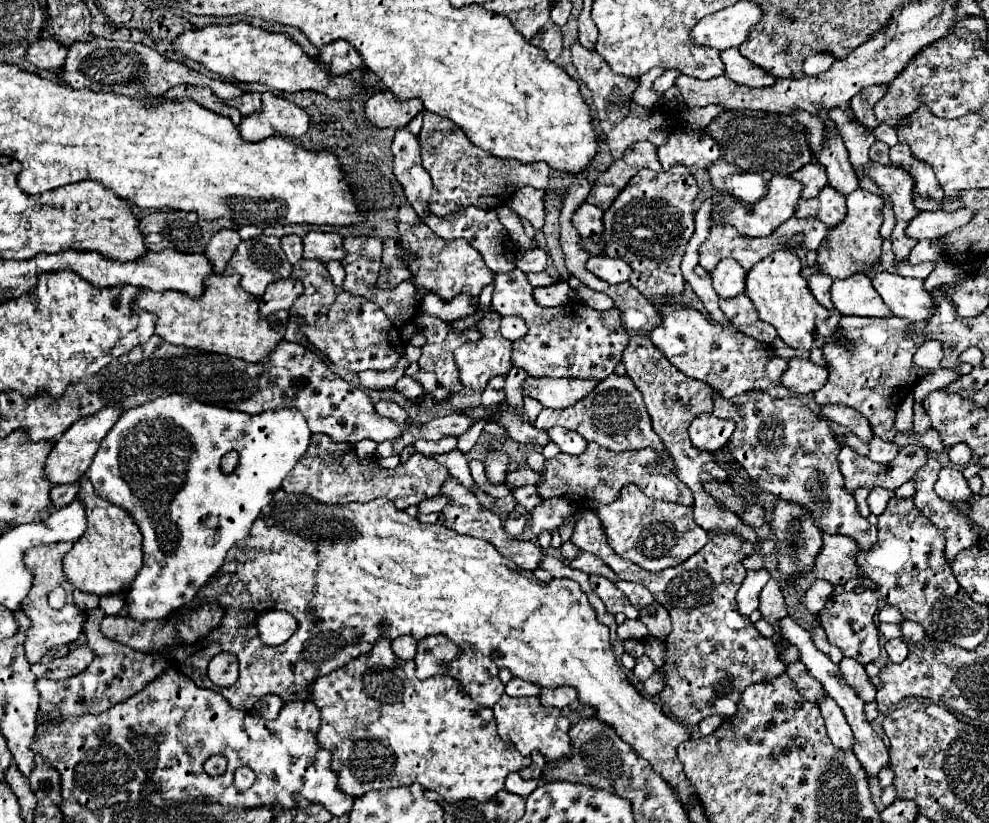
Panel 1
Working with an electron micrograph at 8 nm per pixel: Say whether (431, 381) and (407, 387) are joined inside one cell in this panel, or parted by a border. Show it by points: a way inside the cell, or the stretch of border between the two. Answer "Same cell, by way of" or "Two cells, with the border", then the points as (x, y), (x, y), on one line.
Two cells, with the border (411, 377), (413, 378), (413, 380), (419, 382), (421, 386), (423, 386), (423, 389), (426, 394)

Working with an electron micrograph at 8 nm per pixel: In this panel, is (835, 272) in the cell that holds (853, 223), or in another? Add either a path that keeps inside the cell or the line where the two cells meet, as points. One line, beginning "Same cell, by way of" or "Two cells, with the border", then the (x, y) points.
Same cell, by way of (845, 247)

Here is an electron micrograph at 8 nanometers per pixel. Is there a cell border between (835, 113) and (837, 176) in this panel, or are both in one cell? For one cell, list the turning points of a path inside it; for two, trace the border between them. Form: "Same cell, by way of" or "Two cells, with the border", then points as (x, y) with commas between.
Two cells, with the border (828, 109), (829, 117), (836, 123), (837, 129), (844, 139), (849, 152), (850, 162), (855, 171), (858, 172)

